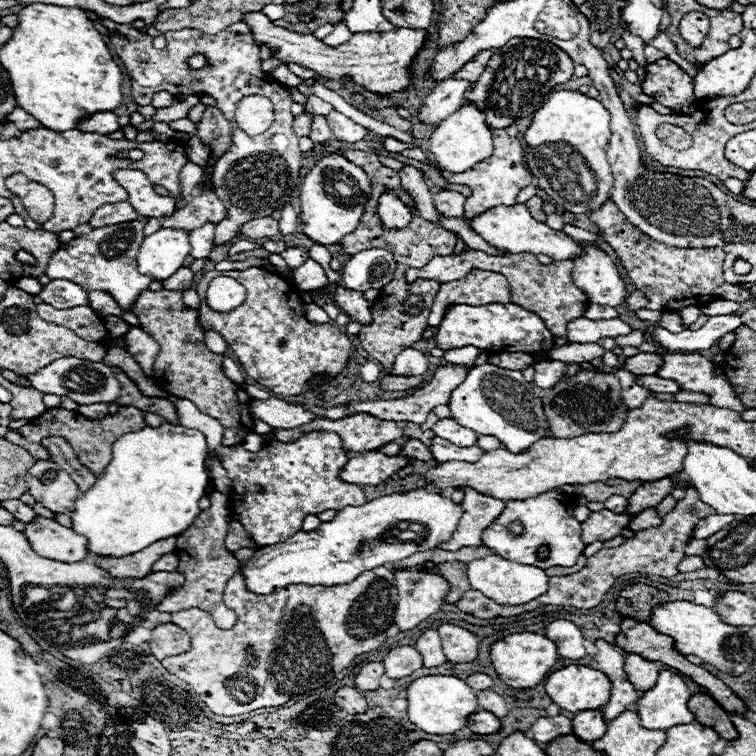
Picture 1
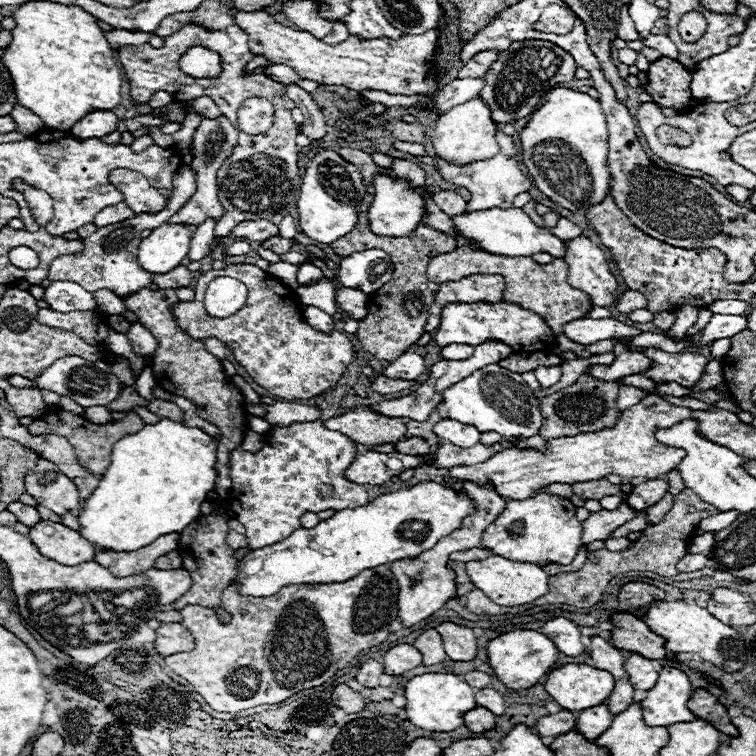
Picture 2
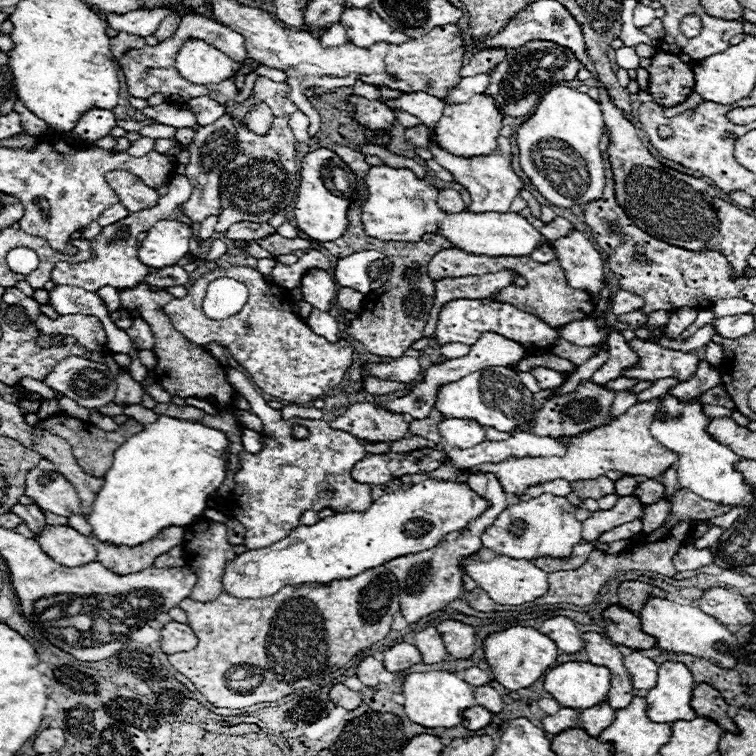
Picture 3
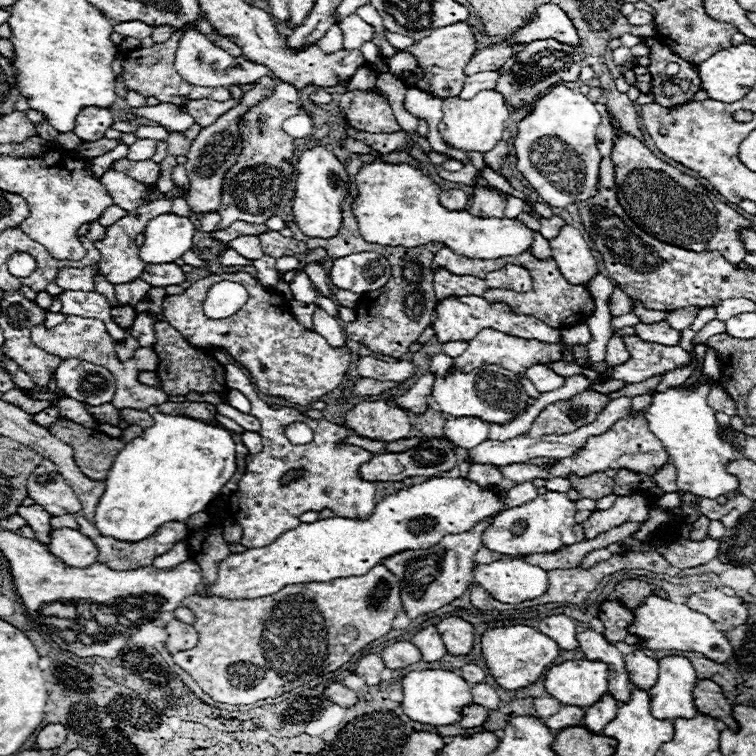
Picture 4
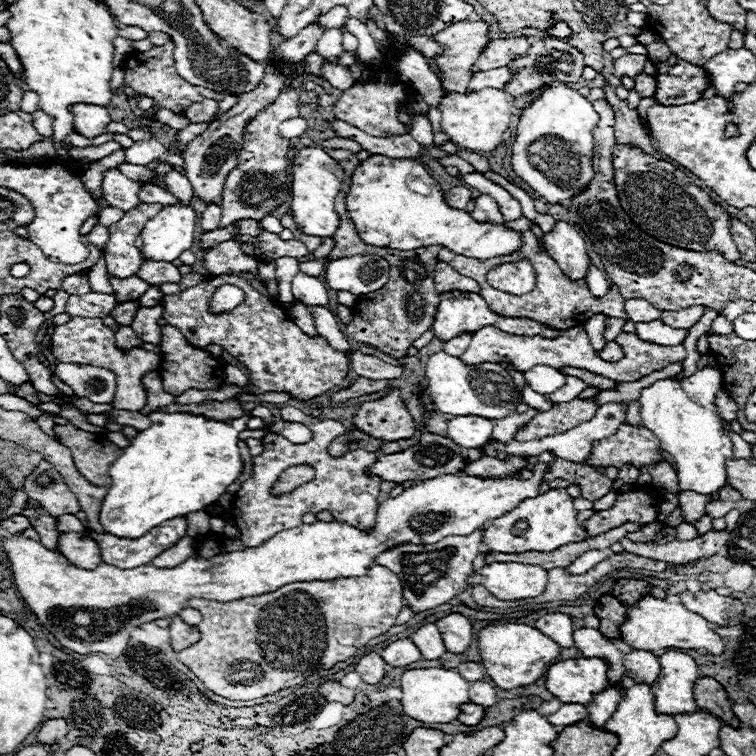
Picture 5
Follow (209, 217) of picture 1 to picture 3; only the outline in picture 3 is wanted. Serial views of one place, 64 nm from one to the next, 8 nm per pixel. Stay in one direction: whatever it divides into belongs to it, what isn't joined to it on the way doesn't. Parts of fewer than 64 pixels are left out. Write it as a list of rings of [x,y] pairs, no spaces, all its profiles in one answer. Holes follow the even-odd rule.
[[[222,116],[216,122],[208,126],[198,126],[192,144],[188,146],[190,152],[190,162],[186,164],[186,176],[192,180],[192,196],[182,204],[184,214],[192,222],[202,222],[208,216],[218,216],[222,206],[220,206],[220,176],[222,168],[226,168],[228,162],[234,160],[238,148],[238,136],[236,136],[236,126],[232,122],[232,116]]]

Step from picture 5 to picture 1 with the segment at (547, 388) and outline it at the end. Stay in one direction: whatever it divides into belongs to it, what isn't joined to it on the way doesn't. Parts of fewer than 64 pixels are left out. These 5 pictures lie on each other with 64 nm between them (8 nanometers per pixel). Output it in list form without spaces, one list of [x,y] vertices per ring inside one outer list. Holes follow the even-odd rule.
[[[550,360],[544,364],[536,364],[534,384],[540,388],[552,388],[558,380],[561,380],[565,372],[565,363],[558,360]]]

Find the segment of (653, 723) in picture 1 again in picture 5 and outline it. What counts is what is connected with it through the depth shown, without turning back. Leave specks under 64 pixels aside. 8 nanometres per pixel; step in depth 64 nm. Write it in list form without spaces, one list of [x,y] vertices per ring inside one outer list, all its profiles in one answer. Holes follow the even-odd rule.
[[[670,650],[660,656],[660,676],[652,684],[656,710],[664,714],[696,712],[694,682],[698,680],[698,664],[692,656]]]

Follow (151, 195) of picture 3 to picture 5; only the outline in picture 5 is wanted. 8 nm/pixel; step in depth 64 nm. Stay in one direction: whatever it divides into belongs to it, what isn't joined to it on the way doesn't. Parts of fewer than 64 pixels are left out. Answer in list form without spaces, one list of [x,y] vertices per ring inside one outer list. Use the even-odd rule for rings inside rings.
[[[110,168],[104,172],[104,178],[102,178],[102,188],[104,188],[104,200],[110,204],[110,206],[116,206],[124,212],[132,210],[138,202],[138,190],[140,190],[140,184],[126,178],[118,168]]]

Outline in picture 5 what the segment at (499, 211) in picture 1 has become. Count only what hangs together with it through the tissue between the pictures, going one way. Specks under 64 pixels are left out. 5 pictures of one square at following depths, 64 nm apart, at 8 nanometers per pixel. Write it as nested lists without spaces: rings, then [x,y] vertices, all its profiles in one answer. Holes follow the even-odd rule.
[[[372,154],[362,160],[354,174],[346,196],[346,212],[354,222],[358,236],[378,248],[414,250],[420,246],[444,246],[468,258],[494,258],[512,254],[520,248],[520,232],[510,228],[480,224],[464,210],[450,208],[444,200],[440,184],[414,158],[386,158]]]

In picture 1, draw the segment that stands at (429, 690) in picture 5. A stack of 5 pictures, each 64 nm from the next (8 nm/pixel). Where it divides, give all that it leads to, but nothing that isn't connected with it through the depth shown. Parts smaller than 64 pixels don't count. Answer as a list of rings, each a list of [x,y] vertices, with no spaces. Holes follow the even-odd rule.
[[[422,676],[408,686],[408,718],[428,734],[454,734],[464,728],[468,716],[478,712],[476,692],[456,676]]]

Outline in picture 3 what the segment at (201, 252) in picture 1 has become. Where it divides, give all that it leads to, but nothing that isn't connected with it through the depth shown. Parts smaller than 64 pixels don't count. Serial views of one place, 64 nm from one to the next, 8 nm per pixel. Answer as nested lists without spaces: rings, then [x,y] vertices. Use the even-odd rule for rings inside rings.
[[[210,216],[210,218],[204,218],[204,220],[200,222],[200,238],[202,238],[202,240],[212,238],[212,236],[216,234],[216,230],[214,230],[216,222],[218,222],[218,216]]]

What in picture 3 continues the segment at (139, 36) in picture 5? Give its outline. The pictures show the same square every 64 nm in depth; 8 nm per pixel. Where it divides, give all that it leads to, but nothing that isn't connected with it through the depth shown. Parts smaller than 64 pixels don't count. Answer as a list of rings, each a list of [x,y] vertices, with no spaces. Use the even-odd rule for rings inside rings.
[[[138,10],[138,12],[128,12],[124,16],[116,14],[106,14],[104,18],[108,20],[110,28],[116,32],[126,32],[132,36],[152,36],[158,24],[162,22],[164,16],[168,16],[168,10]]]

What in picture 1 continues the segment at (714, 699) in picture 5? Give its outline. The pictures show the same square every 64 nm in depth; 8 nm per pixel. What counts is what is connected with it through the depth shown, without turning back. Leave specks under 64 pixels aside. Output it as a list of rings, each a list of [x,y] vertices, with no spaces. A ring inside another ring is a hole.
[[[698,692],[692,694],[692,698],[688,700],[688,708],[692,710],[692,714],[696,716],[696,720],[704,726],[712,726],[720,738],[724,740],[734,740],[738,738],[736,728],[730,722],[730,714],[708,694]]]

